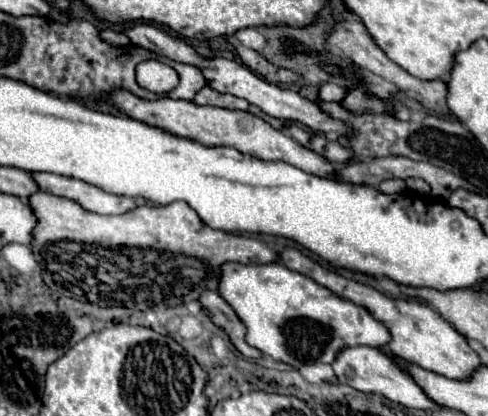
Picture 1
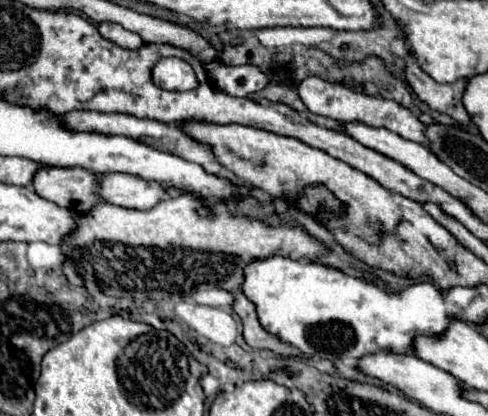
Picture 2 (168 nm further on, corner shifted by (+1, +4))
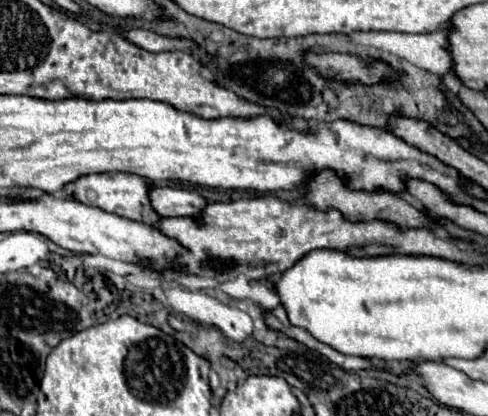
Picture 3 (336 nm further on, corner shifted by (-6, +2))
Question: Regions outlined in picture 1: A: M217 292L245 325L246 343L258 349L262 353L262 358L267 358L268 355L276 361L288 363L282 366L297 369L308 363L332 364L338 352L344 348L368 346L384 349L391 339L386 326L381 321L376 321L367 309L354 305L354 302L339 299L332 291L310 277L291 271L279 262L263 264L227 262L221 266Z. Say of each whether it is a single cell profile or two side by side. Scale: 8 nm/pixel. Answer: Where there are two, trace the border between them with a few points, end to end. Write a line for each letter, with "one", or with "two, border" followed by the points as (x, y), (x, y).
A: one

